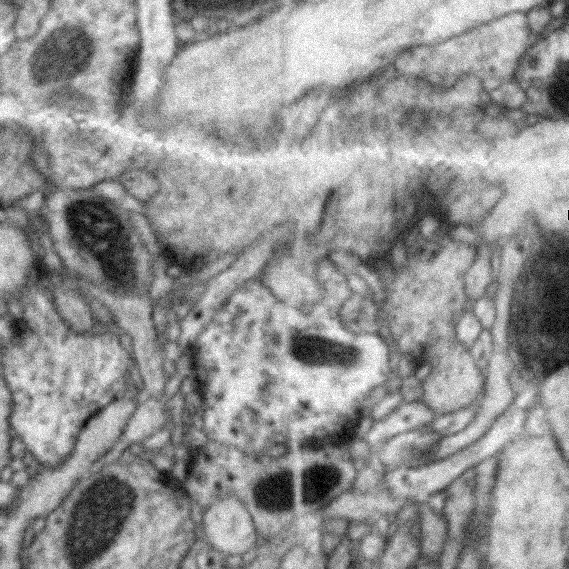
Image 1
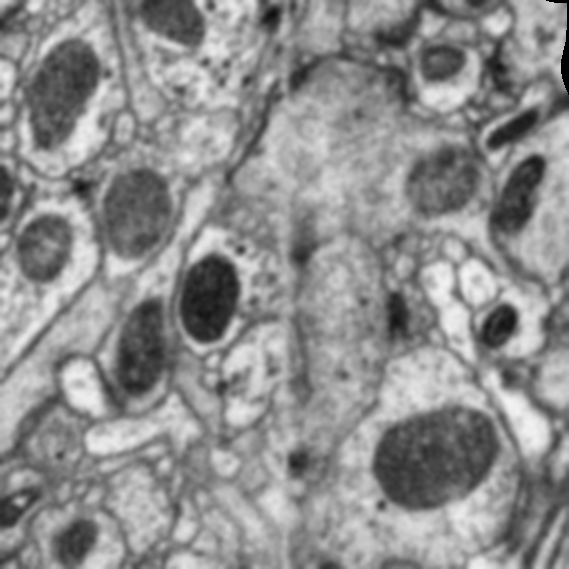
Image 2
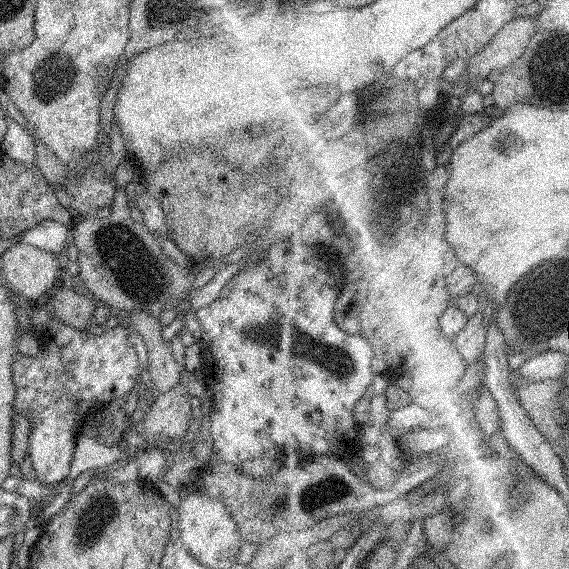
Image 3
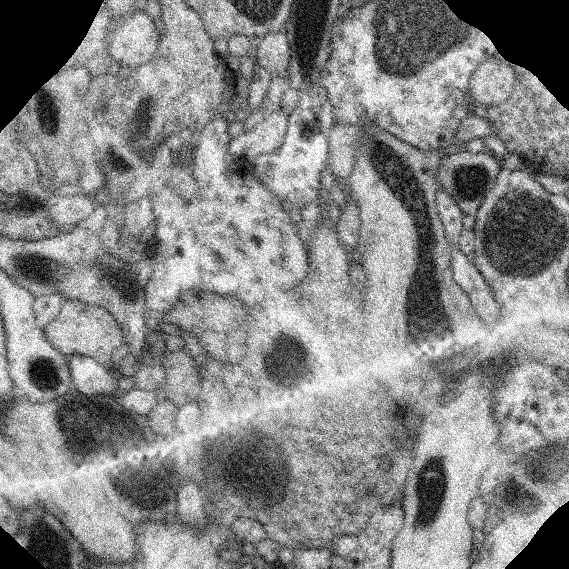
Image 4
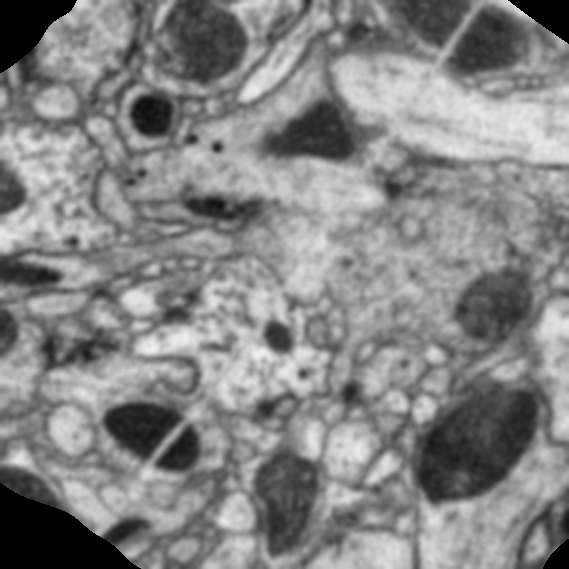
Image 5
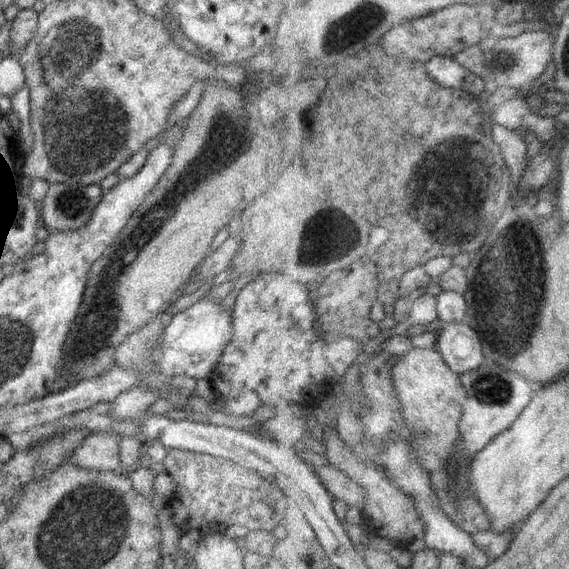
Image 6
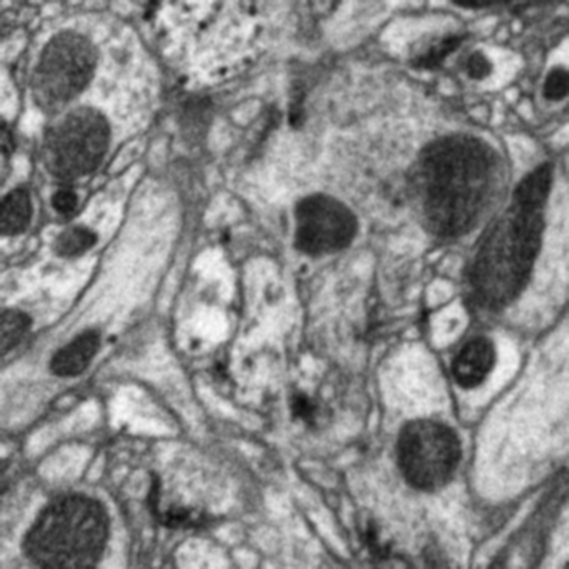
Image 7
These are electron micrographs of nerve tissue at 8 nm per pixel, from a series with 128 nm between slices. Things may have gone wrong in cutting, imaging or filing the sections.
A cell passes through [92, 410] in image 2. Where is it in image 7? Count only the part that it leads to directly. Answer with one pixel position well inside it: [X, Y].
[133, 412]

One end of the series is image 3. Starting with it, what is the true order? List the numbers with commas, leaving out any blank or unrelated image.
3, 1, 5, 4, 6, 7, 2

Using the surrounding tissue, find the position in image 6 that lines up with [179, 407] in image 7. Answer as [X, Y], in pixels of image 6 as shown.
[181, 414]

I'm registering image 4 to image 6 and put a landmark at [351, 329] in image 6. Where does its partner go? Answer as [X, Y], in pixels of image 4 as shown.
[180, 302]

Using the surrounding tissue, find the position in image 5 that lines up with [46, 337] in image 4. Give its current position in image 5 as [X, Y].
[359, 490]

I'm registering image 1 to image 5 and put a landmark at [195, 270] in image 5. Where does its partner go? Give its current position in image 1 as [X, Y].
[192, 336]

